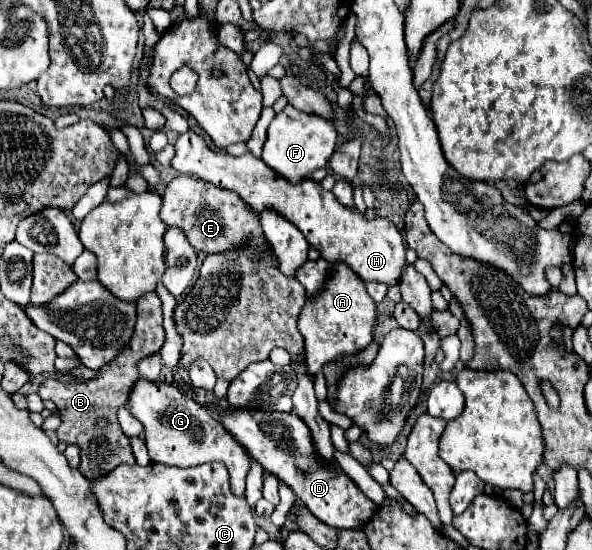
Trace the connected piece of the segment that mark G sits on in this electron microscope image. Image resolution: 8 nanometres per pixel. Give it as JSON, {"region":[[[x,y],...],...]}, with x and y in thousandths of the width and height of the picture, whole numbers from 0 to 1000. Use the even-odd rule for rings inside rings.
{"region":[[[235,684],[228,702],[221,705],[221,727],[215,731],[215,742],[242,771],[245,807],[258,844],[319,851],[343,840],[377,840],[390,862],[390,895],[397,902],[410,902],[424,833],[417,818],[410,818],[410,811],[397,804],[397,796],[377,778],[373,767],[356,756],[346,738],[333,735],[323,720],[285,698],[255,695]]]}

